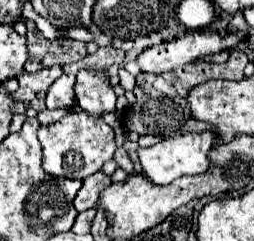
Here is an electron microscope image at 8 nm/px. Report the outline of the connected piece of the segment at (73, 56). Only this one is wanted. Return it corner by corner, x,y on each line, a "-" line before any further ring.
27,21
27,47
29,47
29,59
25,63
27,73
37,73
51,65
67,65
87,55
87,47
83,41
73,39
49,41
41,35
33,21

